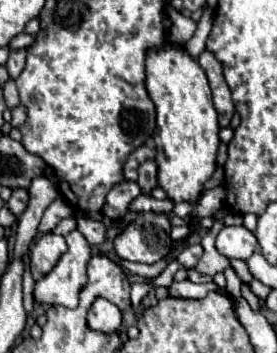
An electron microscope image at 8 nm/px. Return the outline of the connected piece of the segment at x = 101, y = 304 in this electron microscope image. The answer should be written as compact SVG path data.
M97 297L89 309L87 323L95 331L103 331L103 333L117 331L121 325L121 311L115 303L111 303L103 297Z

